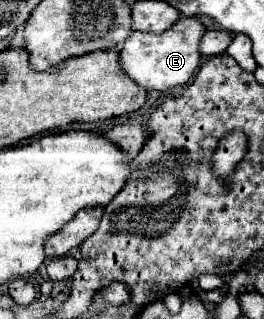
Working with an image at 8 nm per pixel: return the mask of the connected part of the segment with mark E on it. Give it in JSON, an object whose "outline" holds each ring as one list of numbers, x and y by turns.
{"outline":[[181,16,167,32,163,34,147,34,147,32,133,32,127,40,123,50,119,52,121,70,141,88,165,92,175,86,183,86,191,80,201,64,201,54,197,52,197,42,205,32,203,24,197,18]]}

